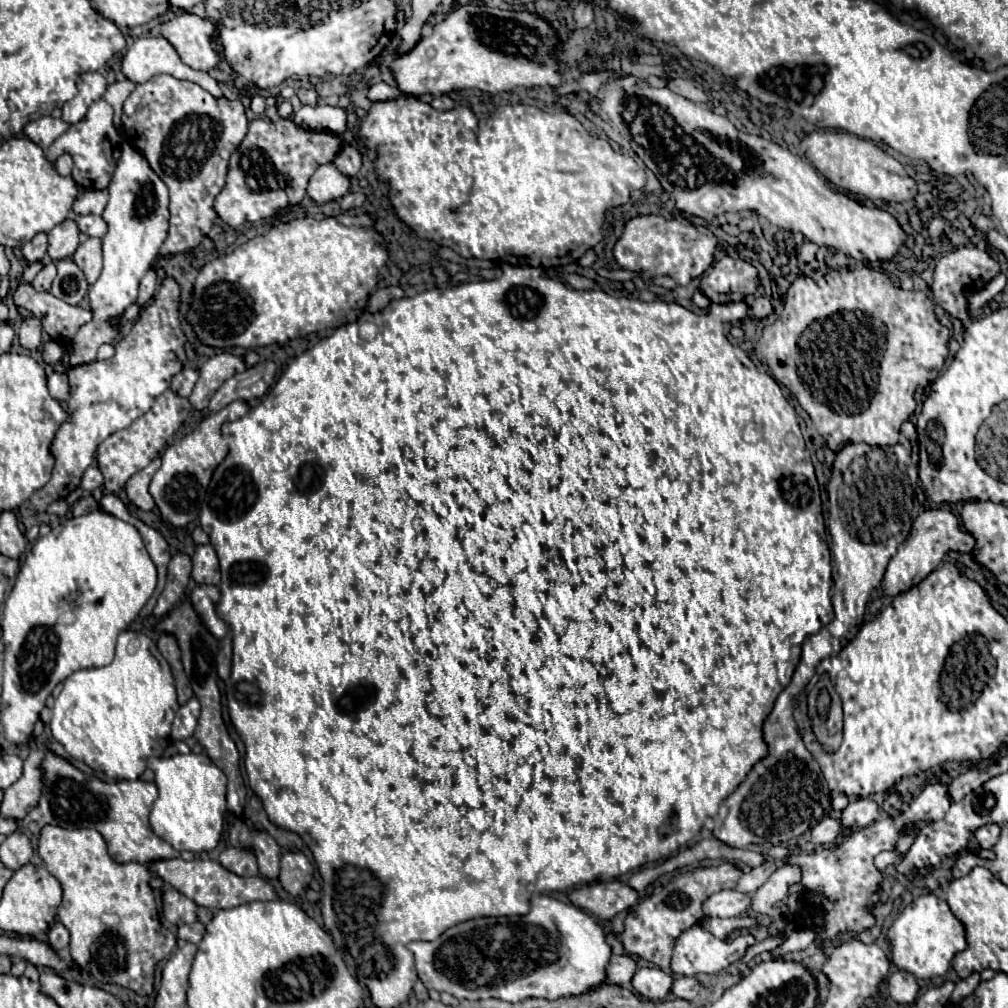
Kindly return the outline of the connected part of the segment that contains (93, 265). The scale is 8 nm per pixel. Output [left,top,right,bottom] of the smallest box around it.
[72,237,102,285]

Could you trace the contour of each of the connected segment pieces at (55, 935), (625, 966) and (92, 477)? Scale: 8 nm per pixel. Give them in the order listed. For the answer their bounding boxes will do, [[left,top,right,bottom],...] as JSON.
[[48,921,70,951],[606,955,636,985],[80,465,102,491]]

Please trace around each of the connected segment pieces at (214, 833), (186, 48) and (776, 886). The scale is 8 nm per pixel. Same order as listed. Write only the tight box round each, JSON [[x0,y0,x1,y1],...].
[[148,753,226,851],[160,13,216,71],[750,865,800,915]]

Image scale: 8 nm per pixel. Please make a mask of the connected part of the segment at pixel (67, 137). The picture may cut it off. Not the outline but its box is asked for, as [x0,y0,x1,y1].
[46,99,120,189]

